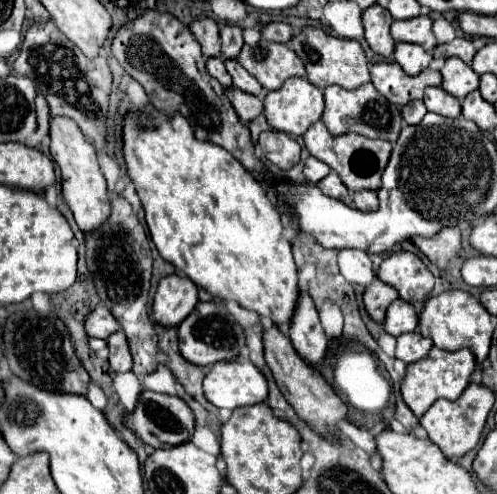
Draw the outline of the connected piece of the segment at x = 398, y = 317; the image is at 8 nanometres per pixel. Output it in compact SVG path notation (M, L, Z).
M397 298L387 310L385 328L391 336L401 336L405 332L413 332L417 328L417 322L419 322L419 316L417 316L413 304Z

